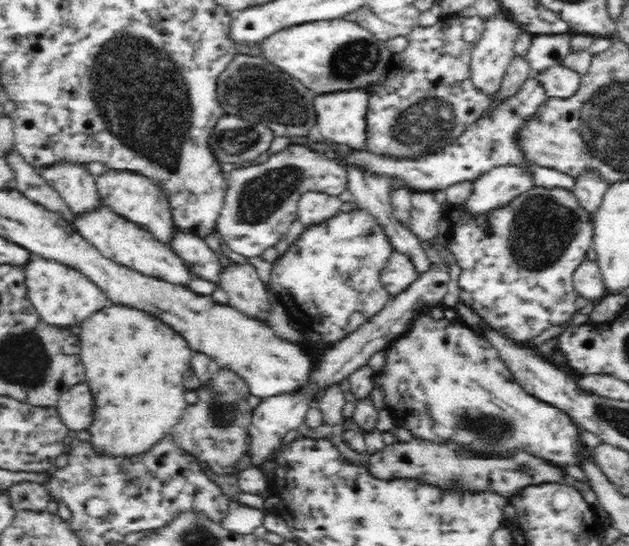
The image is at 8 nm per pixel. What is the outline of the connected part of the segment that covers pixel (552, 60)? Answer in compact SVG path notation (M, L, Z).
M541 33L532 37L527 47L526 59L534 71L543 71L557 63L562 63L568 54L571 33Z

